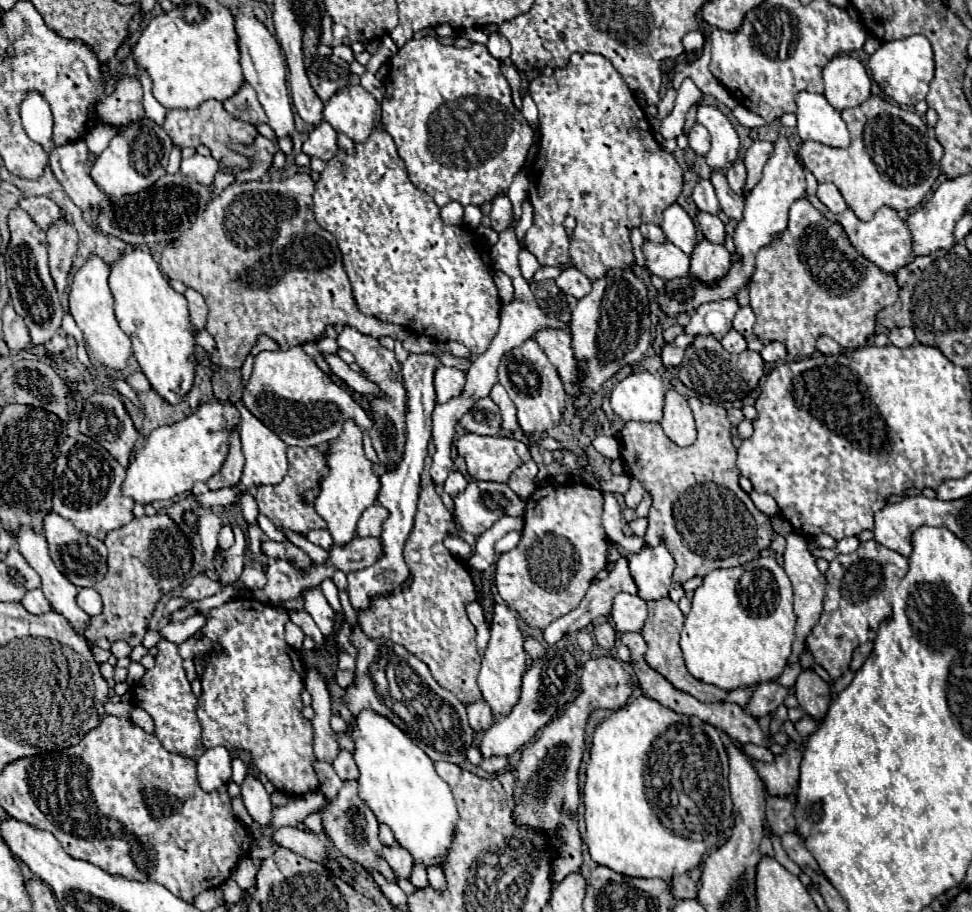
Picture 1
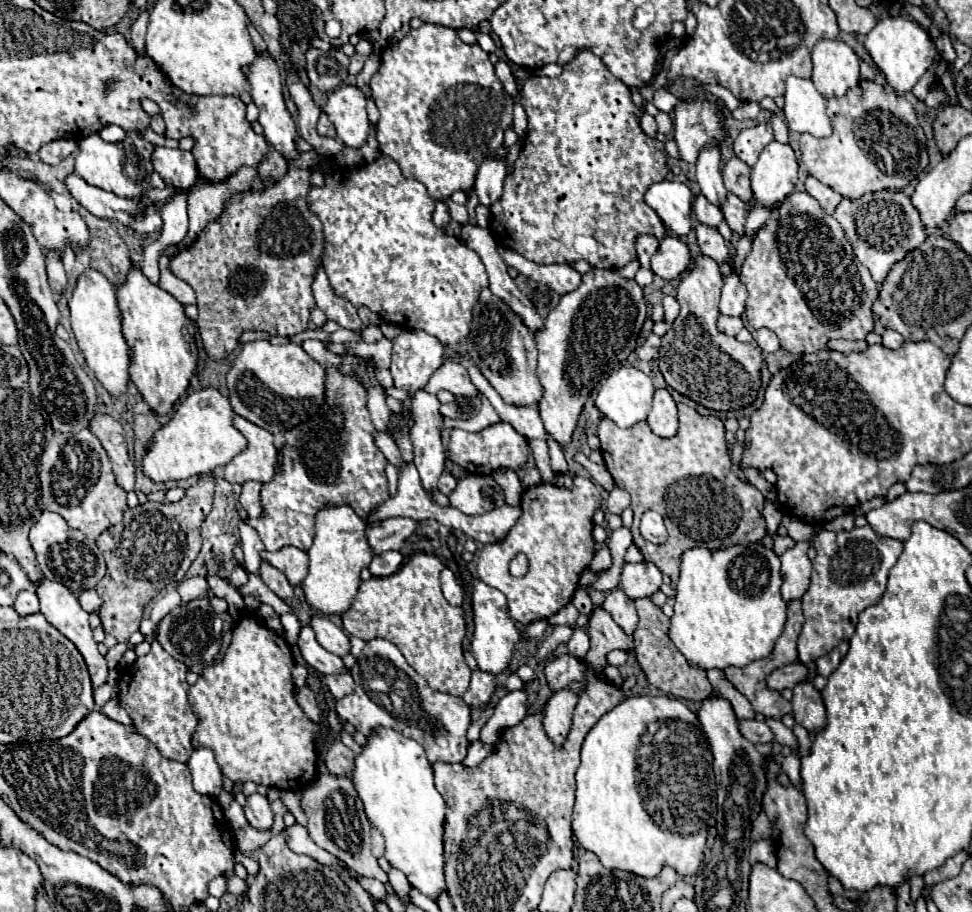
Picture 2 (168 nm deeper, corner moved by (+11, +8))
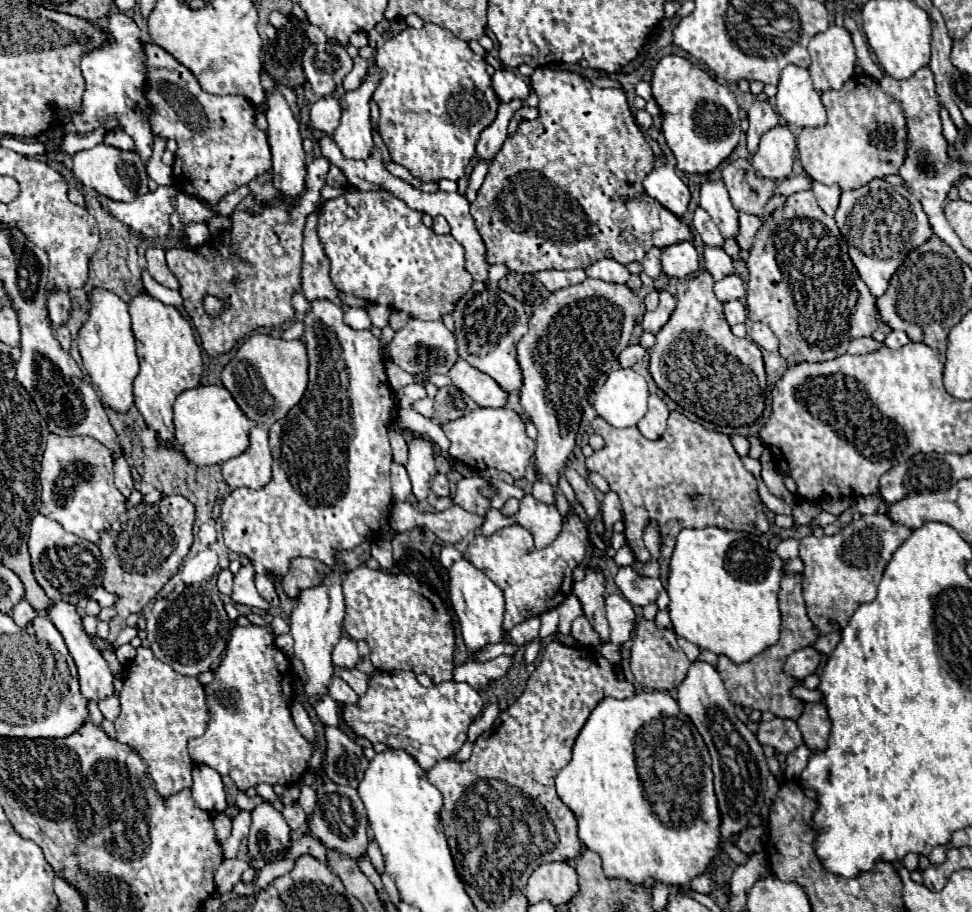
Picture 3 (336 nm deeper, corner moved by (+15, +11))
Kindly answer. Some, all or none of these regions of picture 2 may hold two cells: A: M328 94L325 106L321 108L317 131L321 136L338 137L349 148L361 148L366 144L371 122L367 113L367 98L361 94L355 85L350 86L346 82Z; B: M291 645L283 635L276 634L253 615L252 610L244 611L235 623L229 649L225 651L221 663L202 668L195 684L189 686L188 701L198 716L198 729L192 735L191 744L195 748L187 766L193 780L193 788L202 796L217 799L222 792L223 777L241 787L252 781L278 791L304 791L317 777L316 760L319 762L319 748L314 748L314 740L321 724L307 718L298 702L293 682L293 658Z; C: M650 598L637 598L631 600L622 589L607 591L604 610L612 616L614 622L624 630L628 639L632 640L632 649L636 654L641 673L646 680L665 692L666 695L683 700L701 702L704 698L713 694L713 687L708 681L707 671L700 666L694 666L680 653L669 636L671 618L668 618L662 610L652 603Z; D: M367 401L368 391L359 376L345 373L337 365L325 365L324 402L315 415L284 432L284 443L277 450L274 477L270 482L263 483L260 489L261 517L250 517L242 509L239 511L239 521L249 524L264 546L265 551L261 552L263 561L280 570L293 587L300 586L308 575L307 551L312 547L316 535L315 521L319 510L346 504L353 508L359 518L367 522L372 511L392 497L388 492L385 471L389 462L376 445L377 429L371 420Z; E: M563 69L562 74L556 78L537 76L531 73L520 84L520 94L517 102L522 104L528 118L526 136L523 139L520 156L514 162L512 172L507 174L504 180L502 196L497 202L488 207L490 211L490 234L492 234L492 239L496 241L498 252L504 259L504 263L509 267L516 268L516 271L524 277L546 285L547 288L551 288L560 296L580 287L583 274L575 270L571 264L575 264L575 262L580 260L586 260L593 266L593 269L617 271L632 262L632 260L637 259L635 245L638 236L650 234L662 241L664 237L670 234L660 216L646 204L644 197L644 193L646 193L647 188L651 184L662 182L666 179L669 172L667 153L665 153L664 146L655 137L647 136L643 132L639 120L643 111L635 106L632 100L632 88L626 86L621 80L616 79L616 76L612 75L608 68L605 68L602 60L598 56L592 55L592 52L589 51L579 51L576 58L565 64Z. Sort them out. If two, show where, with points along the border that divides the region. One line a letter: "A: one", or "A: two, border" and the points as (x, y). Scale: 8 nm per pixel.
A: two, border (321, 111), (324, 111), (328, 116), (335, 129), (336, 136)
B: two, border (195, 749), (200, 747), (208, 748), (219, 765), (223, 776)
C: two, border (635, 601), (634, 606), (638, 621), (633, 631), (632, 639)
D: two, border (265, 551), (274, 551), (284, 546), (293, 546), (306, 552)
E: two, border (497, 247), (508, 247), (537, 263), (570, 264)

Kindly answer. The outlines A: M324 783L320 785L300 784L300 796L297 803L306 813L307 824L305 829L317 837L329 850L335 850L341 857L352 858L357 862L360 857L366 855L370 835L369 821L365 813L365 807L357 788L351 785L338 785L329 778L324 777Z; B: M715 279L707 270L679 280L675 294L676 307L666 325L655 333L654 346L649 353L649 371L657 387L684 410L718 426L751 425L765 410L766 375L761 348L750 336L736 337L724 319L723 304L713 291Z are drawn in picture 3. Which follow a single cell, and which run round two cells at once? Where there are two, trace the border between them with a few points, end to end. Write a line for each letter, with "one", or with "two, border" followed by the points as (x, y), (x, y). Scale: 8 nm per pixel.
A: two, border (316, 785), (314, 788), (316, 793), (315, 805), (307, 816)
B: one

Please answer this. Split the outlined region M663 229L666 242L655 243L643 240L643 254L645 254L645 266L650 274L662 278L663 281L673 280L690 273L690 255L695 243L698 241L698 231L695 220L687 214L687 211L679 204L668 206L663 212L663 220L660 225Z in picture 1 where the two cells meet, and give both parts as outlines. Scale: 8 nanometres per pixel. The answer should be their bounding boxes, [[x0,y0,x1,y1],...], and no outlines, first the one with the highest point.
[[660,204,698,254],[642,239,690,281]]

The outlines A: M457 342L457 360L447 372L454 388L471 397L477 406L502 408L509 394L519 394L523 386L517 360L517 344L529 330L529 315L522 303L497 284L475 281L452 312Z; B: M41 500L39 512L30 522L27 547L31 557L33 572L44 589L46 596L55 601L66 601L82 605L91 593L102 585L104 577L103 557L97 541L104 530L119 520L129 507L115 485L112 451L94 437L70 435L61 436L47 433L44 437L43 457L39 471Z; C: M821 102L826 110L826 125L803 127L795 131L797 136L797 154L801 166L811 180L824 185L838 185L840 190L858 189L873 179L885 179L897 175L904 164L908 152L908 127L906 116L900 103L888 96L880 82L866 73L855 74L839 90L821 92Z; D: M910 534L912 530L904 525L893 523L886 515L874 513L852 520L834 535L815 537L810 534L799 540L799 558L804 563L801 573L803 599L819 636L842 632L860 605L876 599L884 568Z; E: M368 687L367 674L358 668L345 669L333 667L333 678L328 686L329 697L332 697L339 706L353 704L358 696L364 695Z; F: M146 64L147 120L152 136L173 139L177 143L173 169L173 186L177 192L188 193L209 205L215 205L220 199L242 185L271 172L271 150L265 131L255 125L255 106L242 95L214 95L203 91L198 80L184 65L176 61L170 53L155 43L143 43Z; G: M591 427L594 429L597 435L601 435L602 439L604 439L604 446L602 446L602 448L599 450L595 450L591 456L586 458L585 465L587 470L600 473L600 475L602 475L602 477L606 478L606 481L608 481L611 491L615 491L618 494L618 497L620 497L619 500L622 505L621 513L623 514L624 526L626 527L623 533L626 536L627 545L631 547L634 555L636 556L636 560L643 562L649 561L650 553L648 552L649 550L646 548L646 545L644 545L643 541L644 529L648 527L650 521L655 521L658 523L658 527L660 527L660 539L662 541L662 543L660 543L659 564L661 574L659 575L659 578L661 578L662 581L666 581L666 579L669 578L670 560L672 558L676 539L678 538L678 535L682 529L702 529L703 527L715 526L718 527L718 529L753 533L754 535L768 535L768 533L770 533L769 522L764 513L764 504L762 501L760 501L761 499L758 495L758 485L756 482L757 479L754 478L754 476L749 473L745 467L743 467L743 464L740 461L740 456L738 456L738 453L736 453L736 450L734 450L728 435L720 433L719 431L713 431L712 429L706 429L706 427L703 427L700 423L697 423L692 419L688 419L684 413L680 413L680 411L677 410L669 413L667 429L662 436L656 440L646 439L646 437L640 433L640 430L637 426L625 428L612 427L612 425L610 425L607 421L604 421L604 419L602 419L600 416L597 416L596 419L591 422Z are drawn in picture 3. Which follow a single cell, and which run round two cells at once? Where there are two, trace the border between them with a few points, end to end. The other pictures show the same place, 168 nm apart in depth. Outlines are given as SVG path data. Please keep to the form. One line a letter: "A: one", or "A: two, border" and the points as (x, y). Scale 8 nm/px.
A: two, border (458, 357), (465, 359), (473, 366), (485, 372), (509, 393)
B: two, border (38, 512), (50, 516), (67, 532), (96, 543)
C: one
D: one
E: two, border (333, 676), (339, 676), (358, 695)
F: one
G: one

